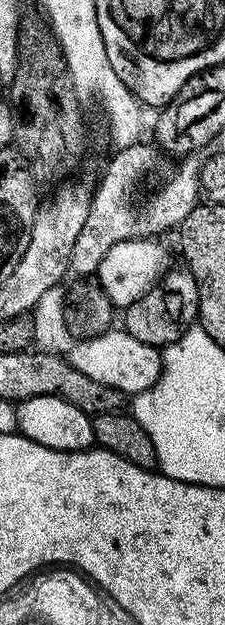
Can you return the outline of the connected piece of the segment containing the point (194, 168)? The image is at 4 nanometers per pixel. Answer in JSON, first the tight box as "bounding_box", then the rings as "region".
{"bounding_box":[70,141,203,277],"region":[[[139,141],[132,146],[115,150],[98,187],[96,185],[93,190],[94,195],[89,205],[87,220],[80,229],[80,236],[76,239],[70,258],[70,271],[78,274],[78,277],[93,276],[104,255],[116,243],[128,239],[158,237],[161,236],[161,231],[166,231],[169,227],[177,228],[199,202],[198,174],[203,160],[197,154],[192,154],[185,156],[179,162],[182,164],[175,169],[174,176],[151,199],[146,199],[143,203],[134,203],[134,191],[142,179],[142,174],[154,167],[155,148],[145,147],[144,144],[145,142]]]}

